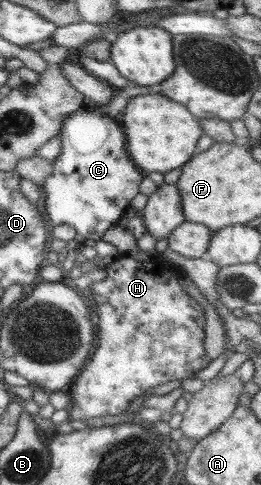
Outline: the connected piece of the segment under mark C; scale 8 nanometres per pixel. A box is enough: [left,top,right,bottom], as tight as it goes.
[41,109,145,240]

